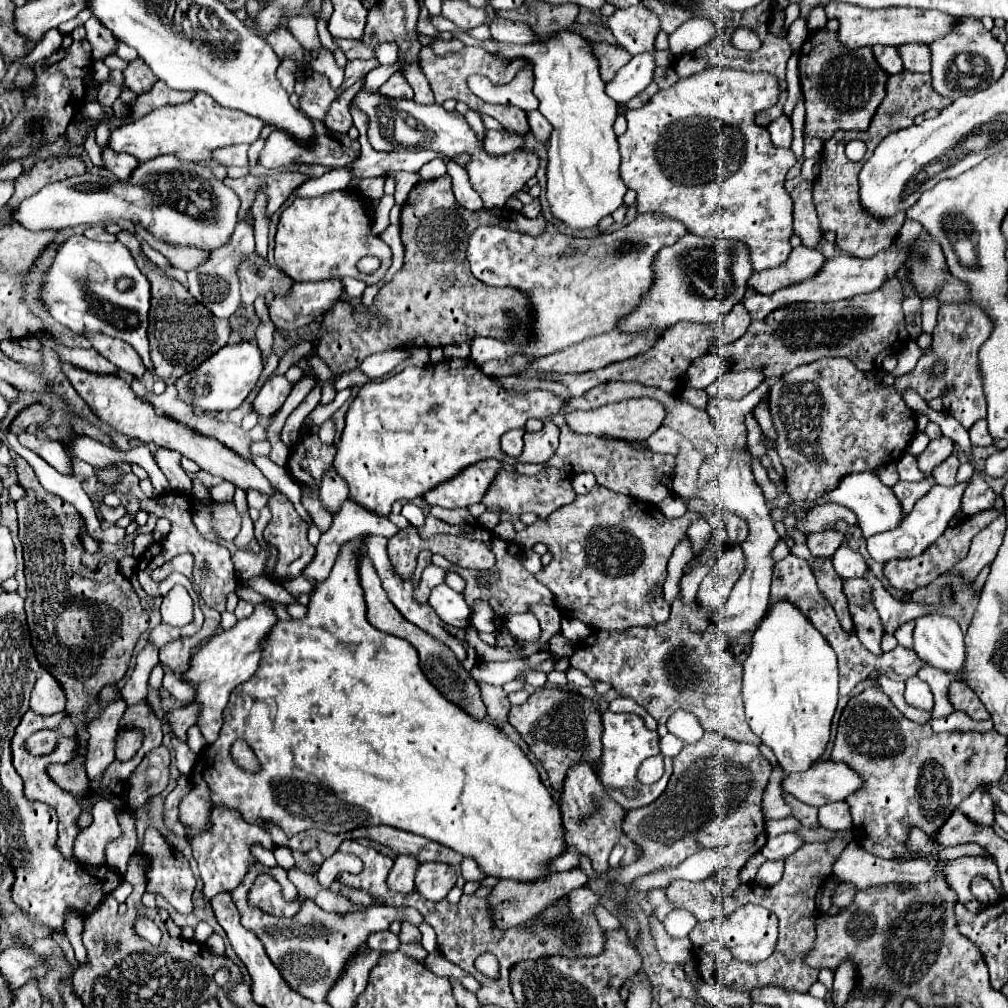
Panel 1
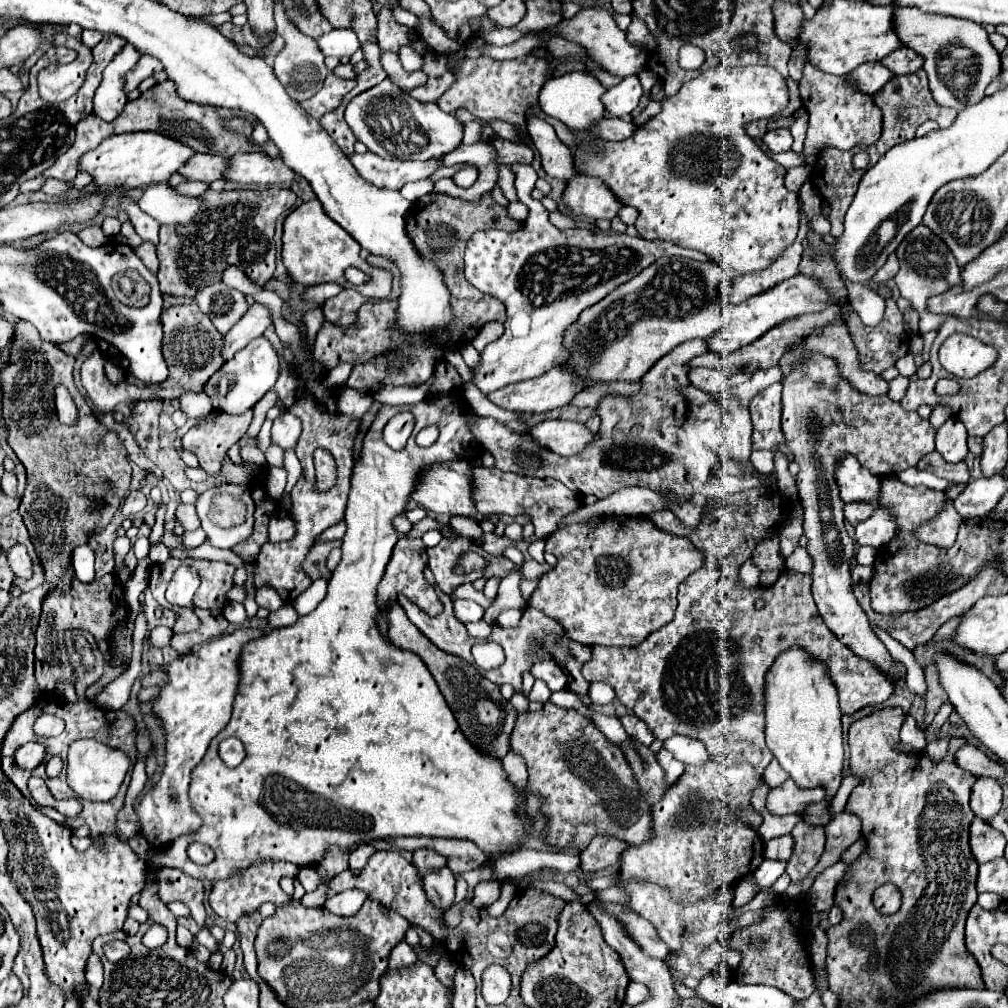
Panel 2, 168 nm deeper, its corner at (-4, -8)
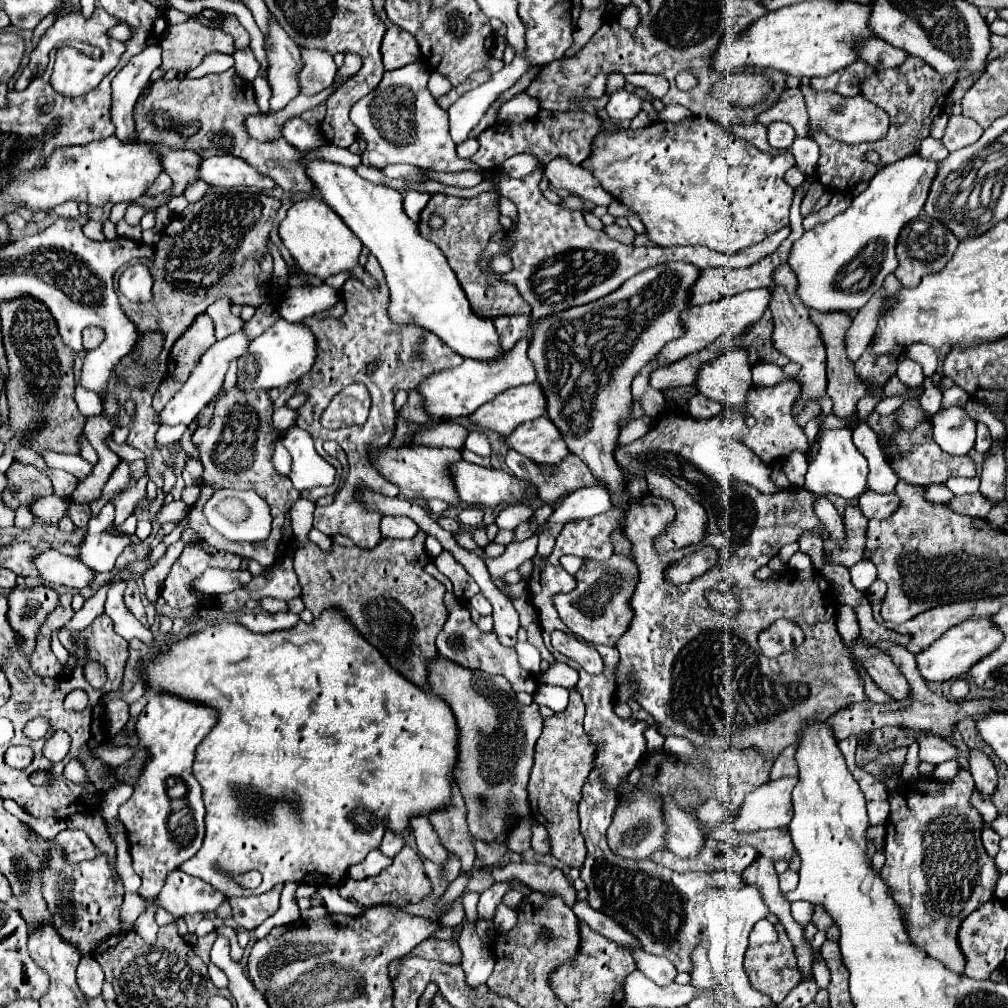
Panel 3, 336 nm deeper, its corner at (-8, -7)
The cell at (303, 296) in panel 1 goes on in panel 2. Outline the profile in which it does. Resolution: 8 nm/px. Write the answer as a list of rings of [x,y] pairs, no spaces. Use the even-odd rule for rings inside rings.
[[[253,304],[247,314],[225,334],[223,338],[223,348],[221,348],[221,358],[223,362],[227,362],[229,358],[233,358],[233,354],[237,350],[241,350],[243,346],[247,346],[251,340],[263,336],[265,328],[271,326],[271,312],[267,306],[263,304]]]

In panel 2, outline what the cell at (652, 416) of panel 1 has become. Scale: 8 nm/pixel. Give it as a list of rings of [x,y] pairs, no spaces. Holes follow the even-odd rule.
[[[543,420],[529,430],[529,436],[541,448],[559,456],[573,456],[581,452],[595,434],[573,420]]]

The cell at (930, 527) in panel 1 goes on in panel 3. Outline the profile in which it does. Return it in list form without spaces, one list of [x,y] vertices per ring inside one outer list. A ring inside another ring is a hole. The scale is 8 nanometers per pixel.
[[[981,493],[961,495],[961,497],[955,497],[953,501],[957,501],[957,513],[969,515],[969,517],[987,517],[989,511],[995,507],[995,503],[991,503]]]

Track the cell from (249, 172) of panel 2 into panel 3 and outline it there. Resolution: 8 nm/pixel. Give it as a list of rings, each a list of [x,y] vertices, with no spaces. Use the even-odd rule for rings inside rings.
[[[229,155],[203,159],[199,179],[207,181],[209,185],[217,185],[217,187],[235,188],[245,185],[259,190],[275,187],[271,177],[261,175],[247,161],[239,157],[229,157]]]

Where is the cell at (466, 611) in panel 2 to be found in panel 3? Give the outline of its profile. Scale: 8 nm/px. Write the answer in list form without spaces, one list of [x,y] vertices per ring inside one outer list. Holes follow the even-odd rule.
[[[477,593],[473,599],[469,599],[469,605],[471,605],[479,615],[491,615],[491,603],[489,603],[481,593]]]

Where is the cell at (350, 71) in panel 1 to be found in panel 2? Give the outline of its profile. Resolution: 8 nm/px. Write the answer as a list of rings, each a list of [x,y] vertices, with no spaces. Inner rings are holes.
[[[329,72],[323,88],[309,100],[301,102],[301,106],[313,116],[313,118],[321,118],[325,112],[335,110],[341,104],[341,98],[355,86],[355,80],[345,80],[345,78],[337,78],[333,72]]]

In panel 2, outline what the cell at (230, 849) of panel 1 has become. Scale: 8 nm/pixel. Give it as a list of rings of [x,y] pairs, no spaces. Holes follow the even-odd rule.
[[[263,862],[263,864],[251,866],[239,878],[215,882],[213,892],[209,894],[209,904],[223,920],[233,924],[237,922],[237,918],[243,918],[245,914],[259,910],[259,906],[265,902],[273,902],[276,906],[287,906],[293,897],[281,890],[279,880],[283,876],[297,876],[297,872],[299,872],[299,866],[293,866],[289,862]]]

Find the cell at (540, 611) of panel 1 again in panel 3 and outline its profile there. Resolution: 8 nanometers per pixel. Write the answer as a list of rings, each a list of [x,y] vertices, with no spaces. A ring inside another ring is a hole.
[[[430,561],[424,569],[428,574],[443,583],[446,588],[445,605],[447,605],[447,609],[449,609],[449,617],[447,617],[445,627],[443,627],[441,633],[437,635],[437,651],[439,651],[439,655],[441,655],[441,657],[447,657],[447,659],[451,659],[451,661],[455,661],[455,663],[459,663],[459,665],[463,665],[463,667],[469,667],[469,669],[481,669],[481,671],[487,671],[487,673],[503,675],[503,677],[511,683],[511,687],[513,687],[515,693],[519,693],[519,691],[535,693],[537,681],[535,681],[535,677],[533,677],[531,673],[527,673],[527,671],[519,665],[519,661],[517,661],[517,651],[515,651],[513,647],[501,645],[499,639],[497,639],[497,635],[495,635],[495,631],[485,633],[485,631],[477,629],[477,625],[473,625],[467,605],[463,605],[463,603],[459,603],[459,601],[455,599],[451,581],[437,569],[433,561]],[[451,639],[459,639],[459,641],[461,641],[461,647],[457,649],[455,645],[451,645]]]

